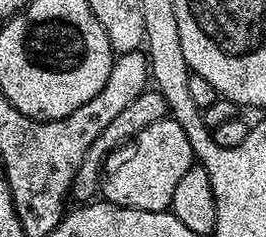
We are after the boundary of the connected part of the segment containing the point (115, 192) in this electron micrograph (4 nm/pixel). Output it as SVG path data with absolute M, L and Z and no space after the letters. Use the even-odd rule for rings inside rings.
M170 119L149 123L149 127L107 157L101 178L102 200L126 209L154 213L170 210L173 191L177 191L177 183L181 183L185 171L189 171L192 164L189 139L185 139L181 123Z

